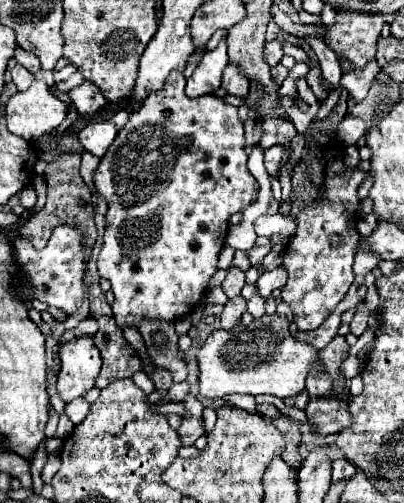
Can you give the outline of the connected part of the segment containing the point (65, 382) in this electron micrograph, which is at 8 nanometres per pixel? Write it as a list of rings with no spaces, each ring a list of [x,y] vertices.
[[[80,337],[60,347],[60,361],[62,369],[58,373],[56,391],[64,403],[70,403],[94,387],[102,359],[92,337]]]

